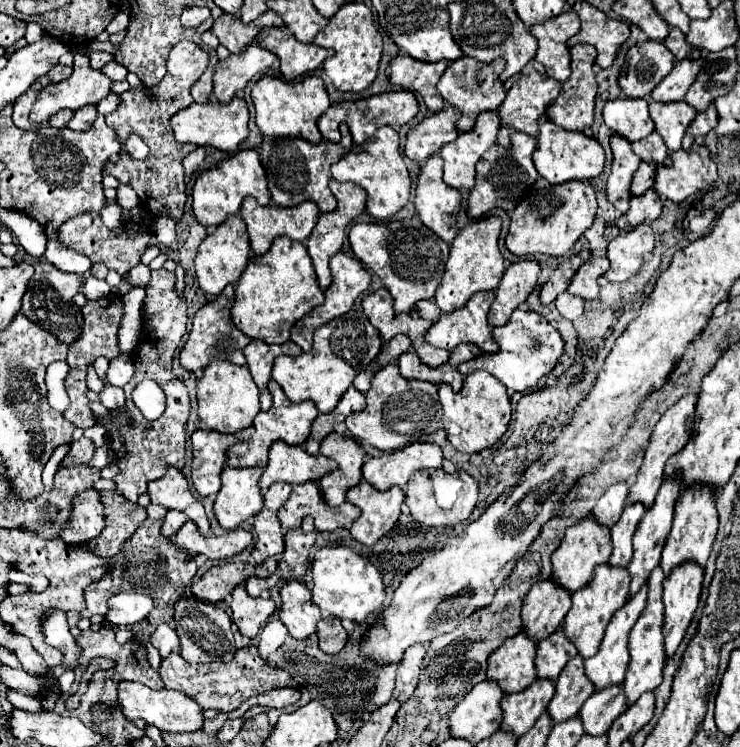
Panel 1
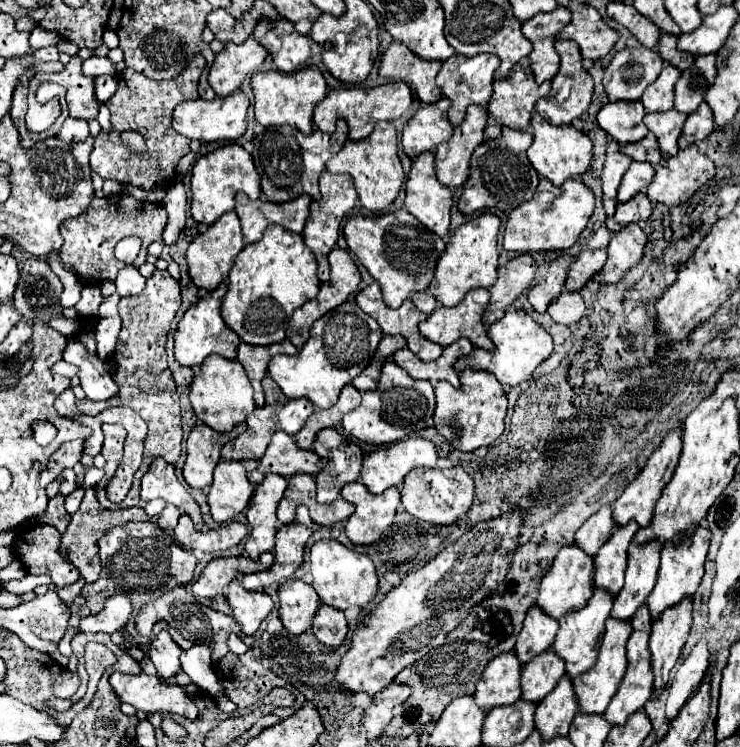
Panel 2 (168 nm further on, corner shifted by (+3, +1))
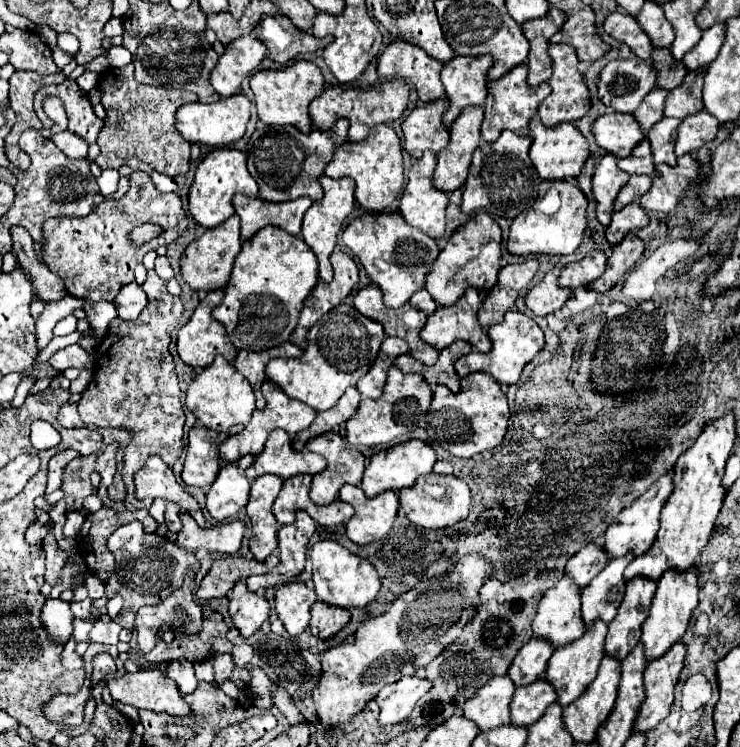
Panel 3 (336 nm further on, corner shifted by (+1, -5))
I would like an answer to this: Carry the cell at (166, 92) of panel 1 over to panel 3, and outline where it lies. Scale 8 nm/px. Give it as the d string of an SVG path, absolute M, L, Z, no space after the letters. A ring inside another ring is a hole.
M133 63L103 71L99 87L103 91L101 103L107 111L105 127L101 129L101 135L97 139L101 153L95 163L101 169L119 169L127 163L127 159L137 157L149 163L155 171L169 177L185 175L189 171L191 143L185 141L175 129L175 113L181 105L197 101L197 95L189 91L167 91L163 87L137 83Z

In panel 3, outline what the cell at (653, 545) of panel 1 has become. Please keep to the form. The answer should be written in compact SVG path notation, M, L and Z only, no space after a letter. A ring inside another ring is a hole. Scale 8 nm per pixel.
M633 579L627 583L625 597L605 639L607 655L623 659L641 639L641 625L647 619L655 595L653 579Z

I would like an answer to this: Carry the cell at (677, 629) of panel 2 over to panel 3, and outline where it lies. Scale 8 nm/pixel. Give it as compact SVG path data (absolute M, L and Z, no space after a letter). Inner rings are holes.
M679 641L673 645L673 649L669 649L665 655L661 655L661 659L651 659L647 663L647 669L645 669L645 695L647 695L647 699L643 701L639 717L635 721L637 731L649 731L669 715L671 705L673 705L675 683L679 679L679 671L683 669L683 659L685 659L685 643Z

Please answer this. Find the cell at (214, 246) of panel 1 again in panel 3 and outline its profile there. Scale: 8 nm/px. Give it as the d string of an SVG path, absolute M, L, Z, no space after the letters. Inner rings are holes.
M237 215L229 217L225 223L221 223L221 227L205 231L205 235L195 239L183 253L181 275L183 275L185 283L195 291L205 291L205 293L223 289L229 283L233 261L235 261L237 253L241 251L241 245L243 245L243 241L239 237L239 219L237 219Z

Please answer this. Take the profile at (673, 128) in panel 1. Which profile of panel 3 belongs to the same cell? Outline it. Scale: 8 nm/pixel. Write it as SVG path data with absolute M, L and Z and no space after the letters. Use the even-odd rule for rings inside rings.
M663 117L659 123L655 123L649 133L647 139L651 143L653 149L653 161L655 165L659 163L667 163L673 165L675 163L675 139L677 139L677 129L679 129L681 121L673 119L673 117Z

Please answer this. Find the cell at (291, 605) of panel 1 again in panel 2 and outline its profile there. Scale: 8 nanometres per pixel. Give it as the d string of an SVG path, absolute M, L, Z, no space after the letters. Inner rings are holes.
M287 579L279 585L279 617L285 629L293 635L301 635L311 629L311 621L321 601L317 591L301 579Z

